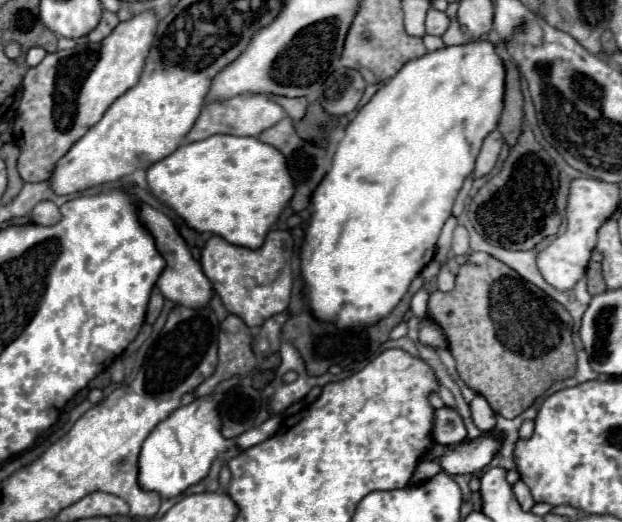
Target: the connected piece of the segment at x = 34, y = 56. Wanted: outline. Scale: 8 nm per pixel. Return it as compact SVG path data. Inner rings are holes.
M33 47L26 54L26 63L29 67L37 66L46 56L47 52L41 47Z

